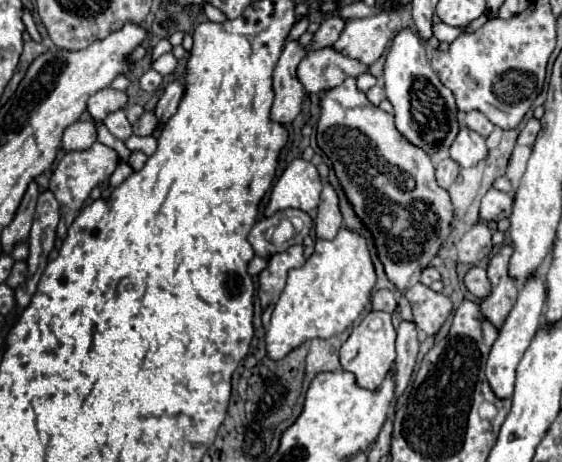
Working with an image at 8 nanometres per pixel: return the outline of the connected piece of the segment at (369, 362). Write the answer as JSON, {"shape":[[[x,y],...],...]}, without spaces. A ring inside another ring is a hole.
{"shape":[[[371,311],[341,345],[341,367],[355,375],[359,387],[375,391],[395,363],[395,339],[397,331],[391,323],[391,315],[383,311]]]}

